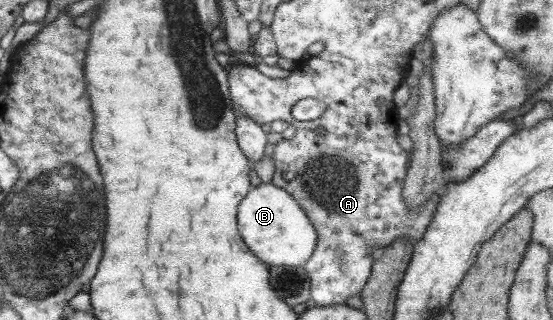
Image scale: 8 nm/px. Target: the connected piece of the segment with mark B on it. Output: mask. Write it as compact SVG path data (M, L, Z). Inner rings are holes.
M272 183L250 189L237 208L237 228L245 246L268 266L302 266L315 253L316 229L287 191Z

